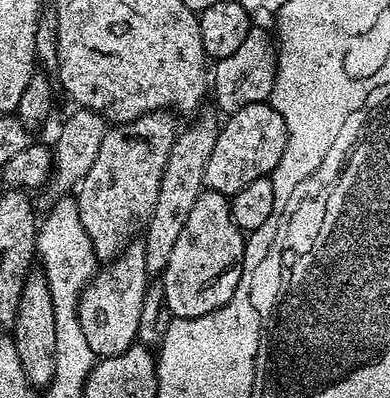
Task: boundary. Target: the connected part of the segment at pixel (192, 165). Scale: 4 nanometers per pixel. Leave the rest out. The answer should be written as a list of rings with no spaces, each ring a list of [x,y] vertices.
[[[199,115],[195,124],[179,131],[172,142],[172,150],[168,150],[168,162],[164,165],[164,174],[160,178],[160,194],[156,194],[154,213],[144,225],[144,262],[147,273],[161,274],[168,266],[168,258],[172,255],[172,246],[180,230],[184,230],[184,222],[188,222],[188,213],[196,198],[204,190],[204,166],[208,166],[208,157],[212,155],[212,146],[216,146],[220,120],[214,116]]]

